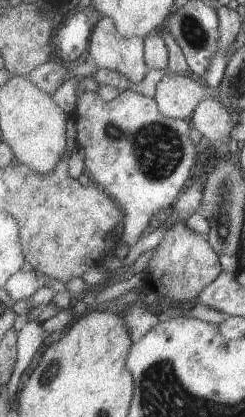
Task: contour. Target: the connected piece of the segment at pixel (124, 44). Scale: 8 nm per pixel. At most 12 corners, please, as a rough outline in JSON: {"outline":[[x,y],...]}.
{"outline":[[110,17],[96,24],[86,58],[127,77],[146,80],[143,37],[127,39]]}

